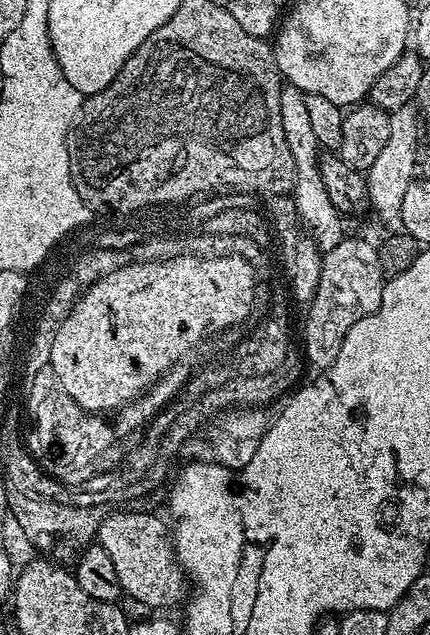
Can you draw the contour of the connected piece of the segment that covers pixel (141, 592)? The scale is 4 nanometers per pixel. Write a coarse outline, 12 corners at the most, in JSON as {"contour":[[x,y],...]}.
{"contour":[[107,514],[94,530],[121,594],[152,609],[183,606],[169,522]]}

